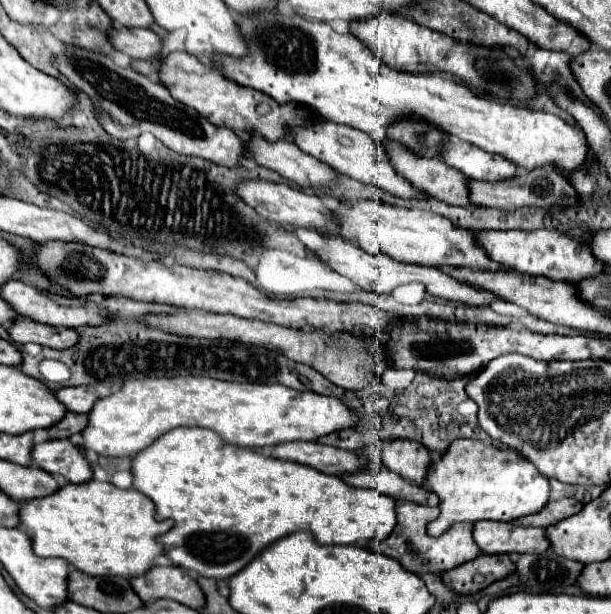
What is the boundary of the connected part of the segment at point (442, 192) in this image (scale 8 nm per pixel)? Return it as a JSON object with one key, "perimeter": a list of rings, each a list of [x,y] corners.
{"perimeter":[[[380,141],[382,147],[386,147],[390,161],[394,163],[394,169],[400,171],[400,175],[404,175],[414,187],[418,187],[420,191],[424,191],[426,195],[440,199],[448,205],[456,205],[456,207],[474,207],[474,203],[470,201],[470,187],[468,187],[468,177],[462,175],[460,171],[456,171],[454,167],[448,167],[446,163],[442,163],[440,159],[426,159],[426,157],[418,157],[410,151],[406,151],[402,145],[394,143],[394,141]]]}

